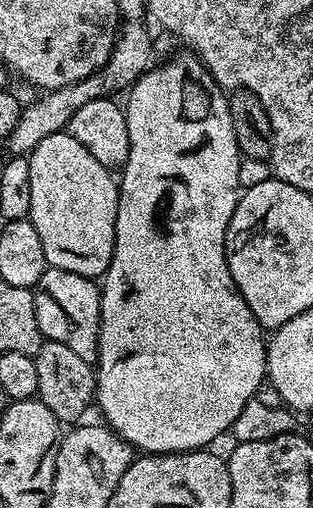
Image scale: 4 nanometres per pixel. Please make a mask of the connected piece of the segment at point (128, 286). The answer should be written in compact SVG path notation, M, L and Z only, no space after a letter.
M185 52L186 54L178 54L175 58L170 58L162 67L151 68L145 74L141 74L137 82L129 87L128 95L130 99L124 102L126 119L128 120L128 144L130 151L128 152L128 160L126 165L121 167L120 181L118 182L118 211L116 212L116 240L114 241L114 251L112 252L112 260L108 264L106 273L100 279L100 289L102 291L102 315L100 316L100 336L98 337L98 357L96 359L96 377L98 380L98 388L96 391L96 406L102 409L105 425L109 426L114 433L120 435L129 446L133 446L135 451L147 454L187 454L189 450L201 450L209 447L210 442L214 442L222 433L226 434L231 429L233 422L236 420L240 412L243 411L245 404L255 398L260 388L260 384L267 381L266 370L266 352L267 339L262 339L264 335L264 327L258 323L256 316L252 316L252 308L248 308L248 304L244 300L244 296L240 296L240 292L236 288L236 284L232 280L232 272L228 272L228 260L226 259L226 229L232 220L232 212L236 212L236 204L240 197L240 187L238 177L240 176L240 166L243 162L243 157L238 153L238 145L236 144L236 132L232 128L232 116L230 115L230 103L227 95L224 93L223 87L218 85L211 74L206 70L206 65L198 59L197 54L193 52Z

